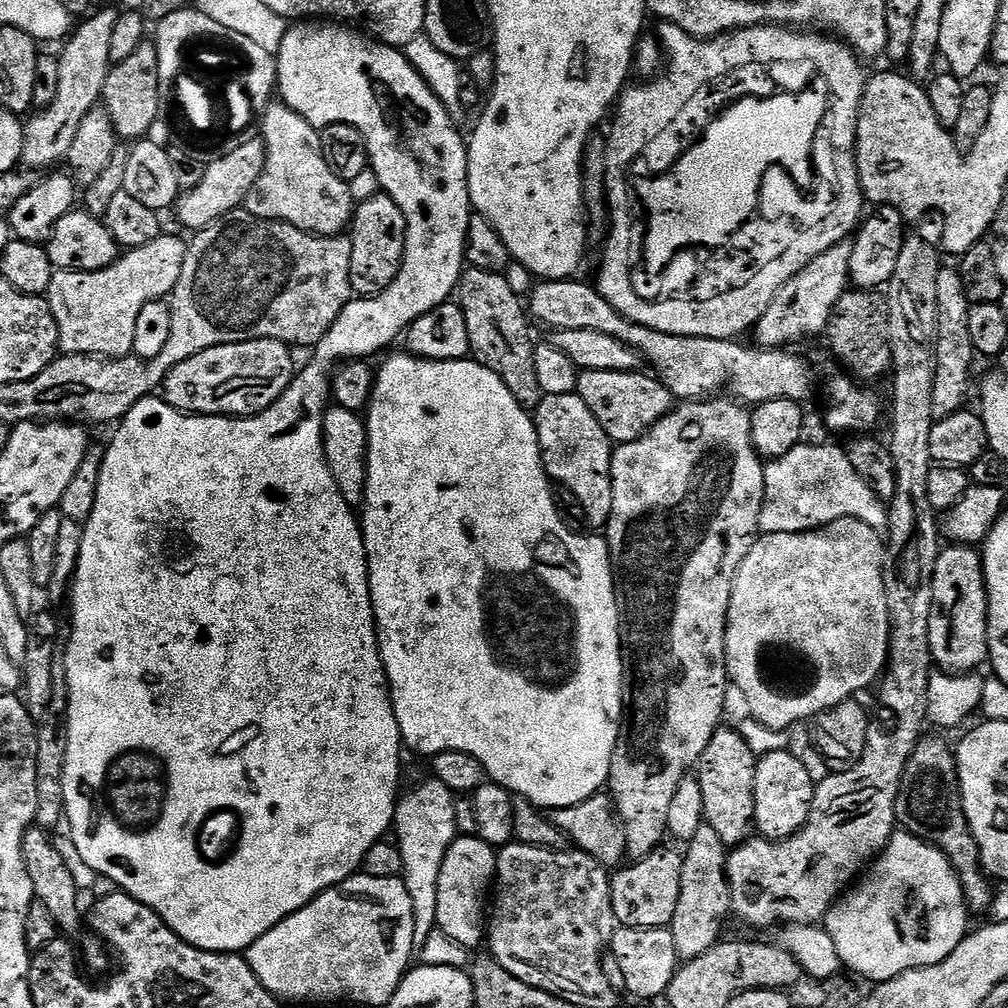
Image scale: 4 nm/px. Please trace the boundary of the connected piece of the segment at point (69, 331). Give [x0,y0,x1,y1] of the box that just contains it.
[46,234,187,358]

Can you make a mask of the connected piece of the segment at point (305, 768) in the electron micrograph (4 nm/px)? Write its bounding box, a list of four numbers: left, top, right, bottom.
[62,22,474,953]

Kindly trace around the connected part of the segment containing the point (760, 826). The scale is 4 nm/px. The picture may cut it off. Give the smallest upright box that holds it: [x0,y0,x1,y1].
[754,750,816,840]

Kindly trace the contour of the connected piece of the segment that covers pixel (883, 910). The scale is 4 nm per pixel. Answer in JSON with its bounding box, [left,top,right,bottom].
[822,830,970,982]

